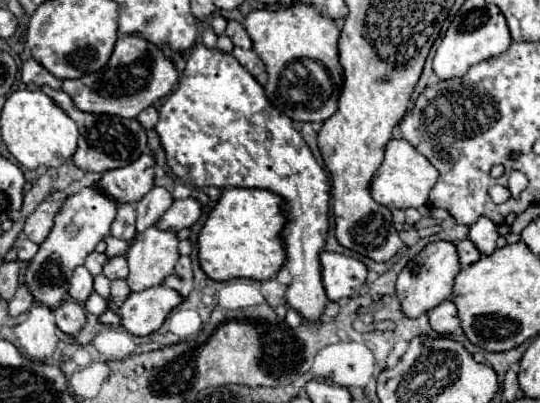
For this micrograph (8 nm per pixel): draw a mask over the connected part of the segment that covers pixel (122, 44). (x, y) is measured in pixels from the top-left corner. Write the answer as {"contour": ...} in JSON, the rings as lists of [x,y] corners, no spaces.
{"contour":[[[120,34],[116,40],[114,54],[102,70],[82,76],[78,80],[64,80],[62,90],[72,96],[74,104],[82,112],[136,118],[144,108],[168,96],[176,84],[178,70],[174,62],[164,56],[160,46],[148,42],[140,34]]]}

